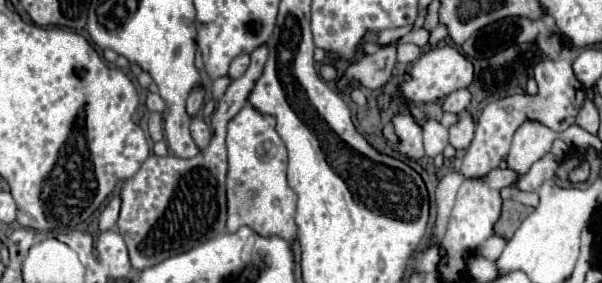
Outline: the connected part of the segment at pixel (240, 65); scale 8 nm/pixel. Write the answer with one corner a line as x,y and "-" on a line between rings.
239,55
237,59
233,59
233,63
229,67
229,73
227,73
229,79
239,79
247,67
249,67
249,55

